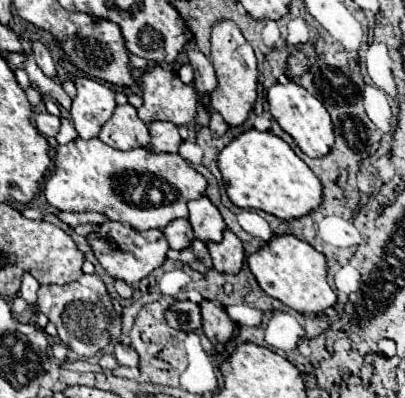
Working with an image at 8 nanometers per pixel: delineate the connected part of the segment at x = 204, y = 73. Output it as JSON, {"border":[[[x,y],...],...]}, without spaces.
{"border":[[[193,39],[187,41],[185,53],[189,57],[191,67],[195,69],[195,89],[209,103],[209,93],[211,93],[211,89],[215,89],[215,71],[213,71],[213,65],[211,65],[211,61],[201,51],[197,51],[197,45],[195,45]]]}

